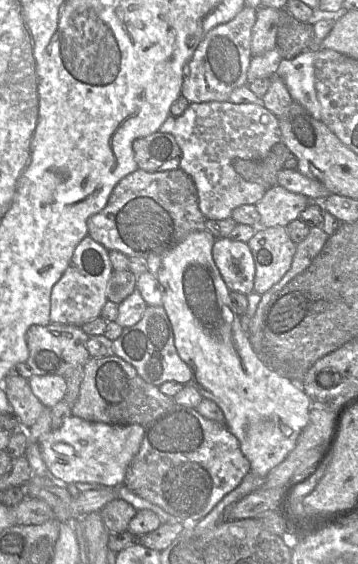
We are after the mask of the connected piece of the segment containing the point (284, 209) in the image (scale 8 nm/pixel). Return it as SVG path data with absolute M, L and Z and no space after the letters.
M279 185L269 188L263 198L255 204L261 217L260 227L287 227L290 222L299 219L300 213L310 204L311 201L321 202L322 200L310 200L302 194L290 192Z

